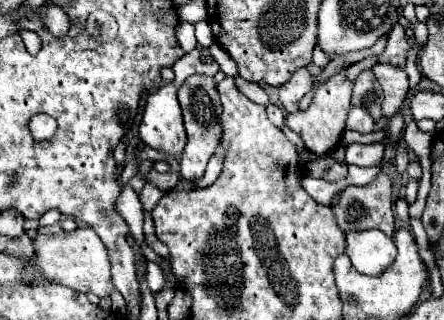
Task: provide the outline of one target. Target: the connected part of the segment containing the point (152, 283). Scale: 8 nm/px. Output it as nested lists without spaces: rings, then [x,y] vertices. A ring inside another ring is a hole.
[[[148,262],[146,280],[148,280],[148,286],[150,286],[152,292],[158,292],[158,290],[164,288],[164,276],[162,276],[162,270],[156,262]]]

